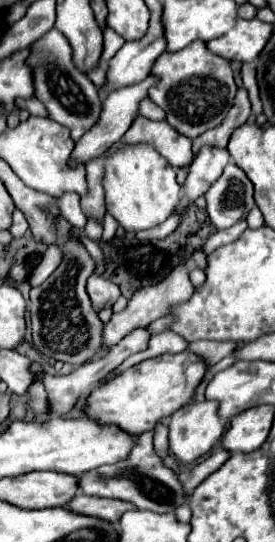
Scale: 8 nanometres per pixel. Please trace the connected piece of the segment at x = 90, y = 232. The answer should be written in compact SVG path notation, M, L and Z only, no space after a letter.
M88 218L86 236L92 238L92 240L100 240L102 238L102 222L100 220L94 220L94 218Z

